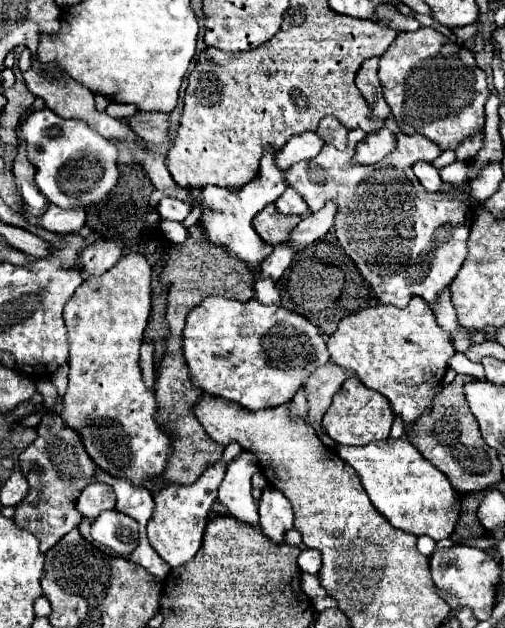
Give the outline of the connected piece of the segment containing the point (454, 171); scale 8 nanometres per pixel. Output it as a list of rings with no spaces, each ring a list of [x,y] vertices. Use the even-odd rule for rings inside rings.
[[[454,161],[450,163],[448,167],[444,167],[440,171],[440,177],[444,183],[450,183],[450,185],[460,185],[468,179],[468,165],[466,163],[460,163],[460,161]]]

